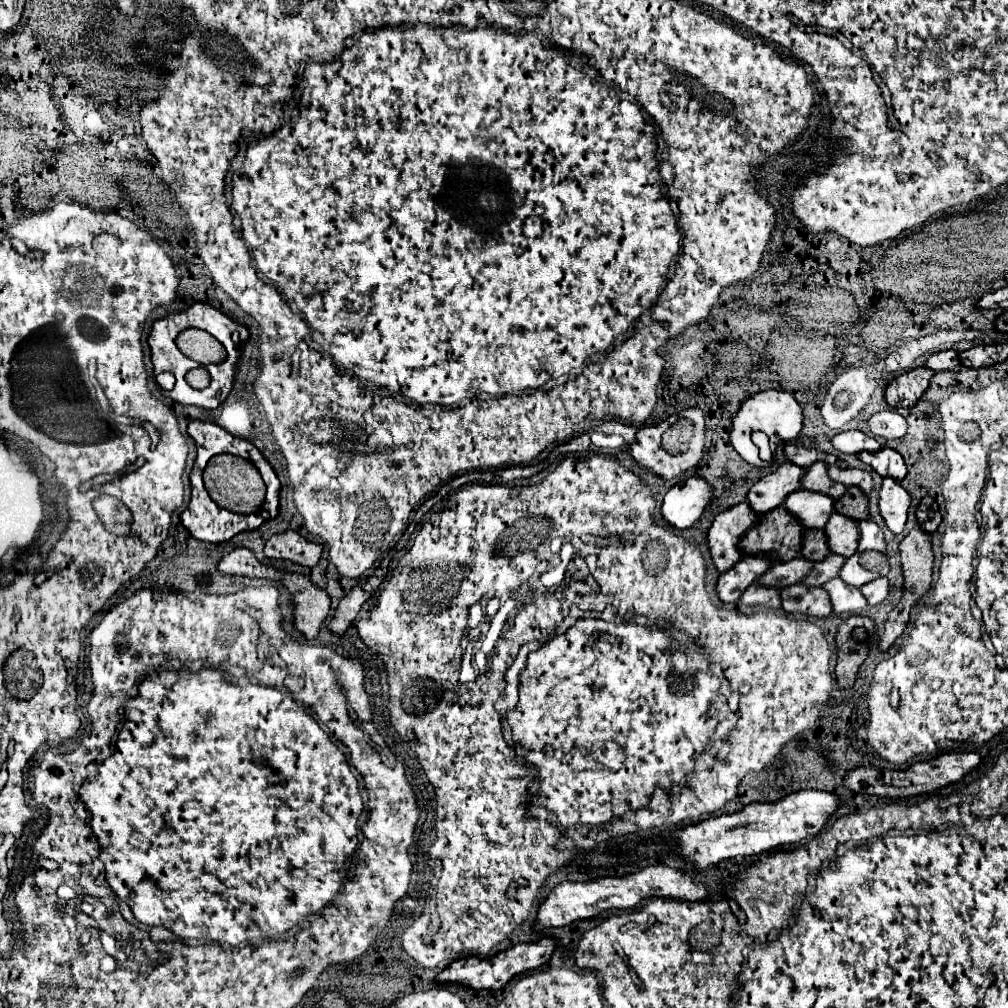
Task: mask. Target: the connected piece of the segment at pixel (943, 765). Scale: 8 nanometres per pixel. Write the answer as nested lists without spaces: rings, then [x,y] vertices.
[[[945,752],[937,755],[935,760],[913,764],[907,770],[881,770],[881,768],[855,768],[845,776],[845,786],[853,792],[867,792],[875,796],[887,796],[887,798],[907,798],[917,794],[927,794],[933,790],[939,790],[943,786],[961,782],[967,774],[977,770],[983,762],[983,756],[977,752]]]

